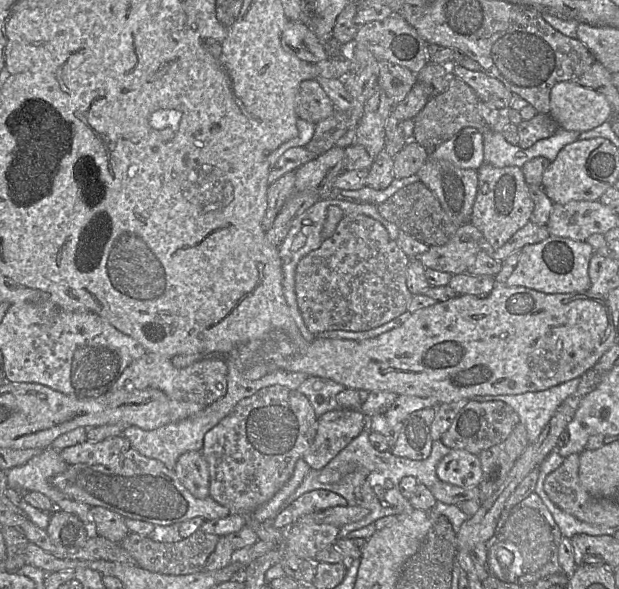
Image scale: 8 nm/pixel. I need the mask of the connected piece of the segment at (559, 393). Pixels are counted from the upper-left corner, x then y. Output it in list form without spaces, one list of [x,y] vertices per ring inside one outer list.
[[[581,377],[574,378],[542,391],[517,395],[476,395],[469,399],[479,402],[503,401],[511,406],[527,430],[528,442],[533,443],[561,403],[576,391],[580,380]]]

